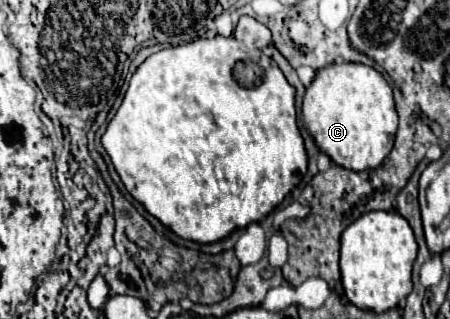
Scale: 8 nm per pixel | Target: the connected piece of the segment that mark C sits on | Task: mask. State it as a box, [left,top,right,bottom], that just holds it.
[302,62,398,172]

